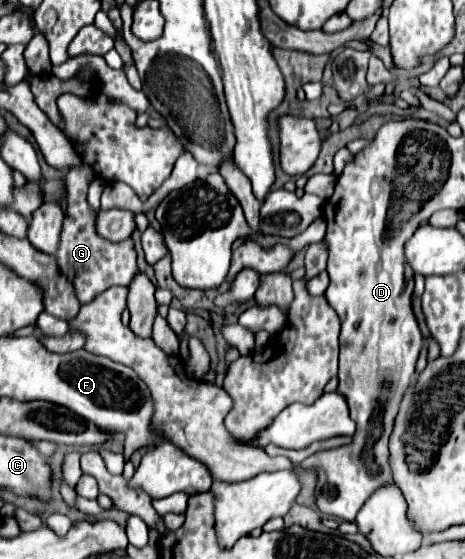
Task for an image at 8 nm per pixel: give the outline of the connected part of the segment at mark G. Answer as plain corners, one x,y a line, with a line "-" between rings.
85,164
83,168
73,168
67,172
67,214
63,220
63,232
61,232
61,244
55,254
59,268
63,274
67,274
69,280
73,280
75,294
81,300
81,304
89,304
97,294
105,292
111,286
129,286
137,276
137,264
135,264
135,248
131,238
125,242
109,242
103,240
95,232
95,212
91,212
87,204
87,186
91,180
93,170
89,170

